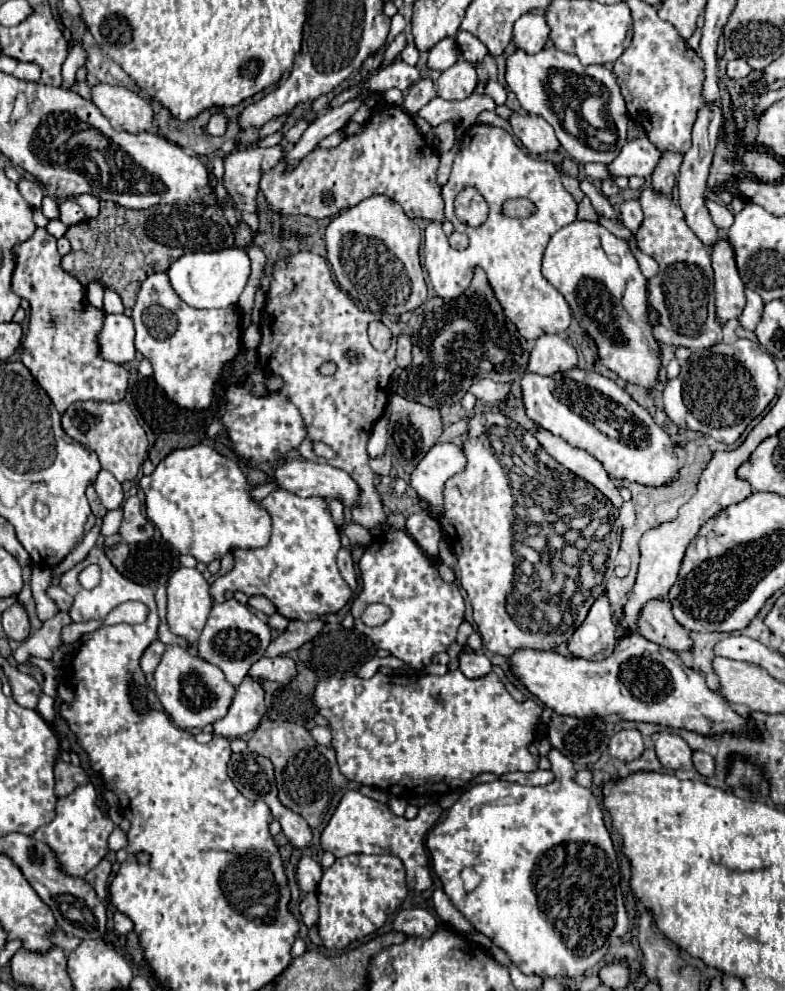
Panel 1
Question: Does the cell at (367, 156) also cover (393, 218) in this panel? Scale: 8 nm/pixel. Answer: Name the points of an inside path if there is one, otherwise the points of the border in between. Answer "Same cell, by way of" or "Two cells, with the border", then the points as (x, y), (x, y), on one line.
Two cells, with the border (332, 219), (346, 209), (355, 207), (360, 201), (364, 201), (364, 199), (372, 195), (385, 195), (391, 200), (396, 201), (410, 219), (416, 220)

